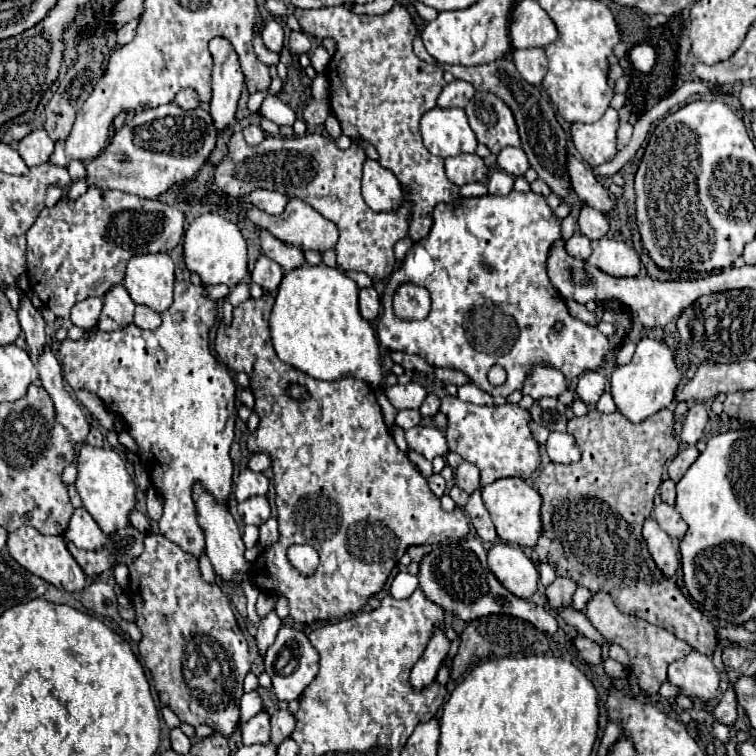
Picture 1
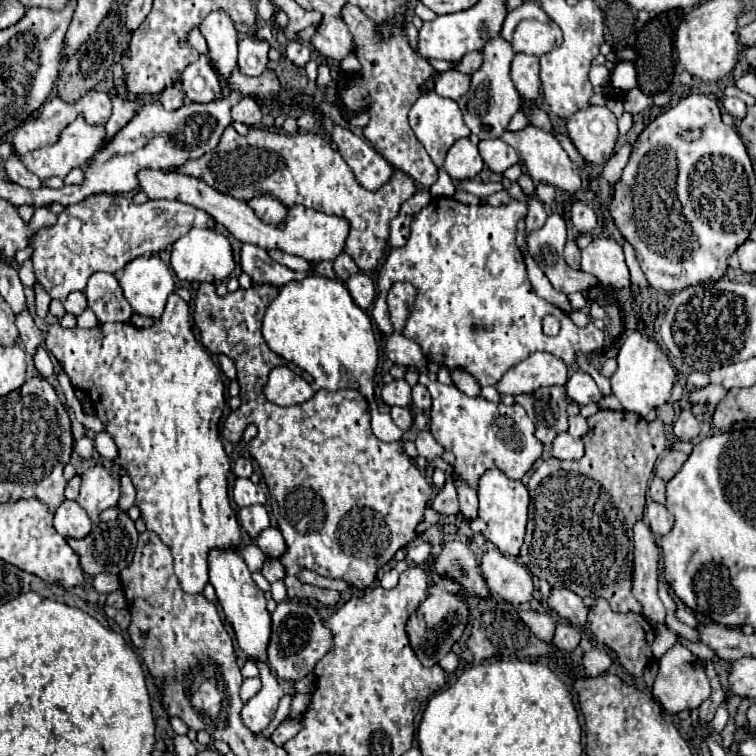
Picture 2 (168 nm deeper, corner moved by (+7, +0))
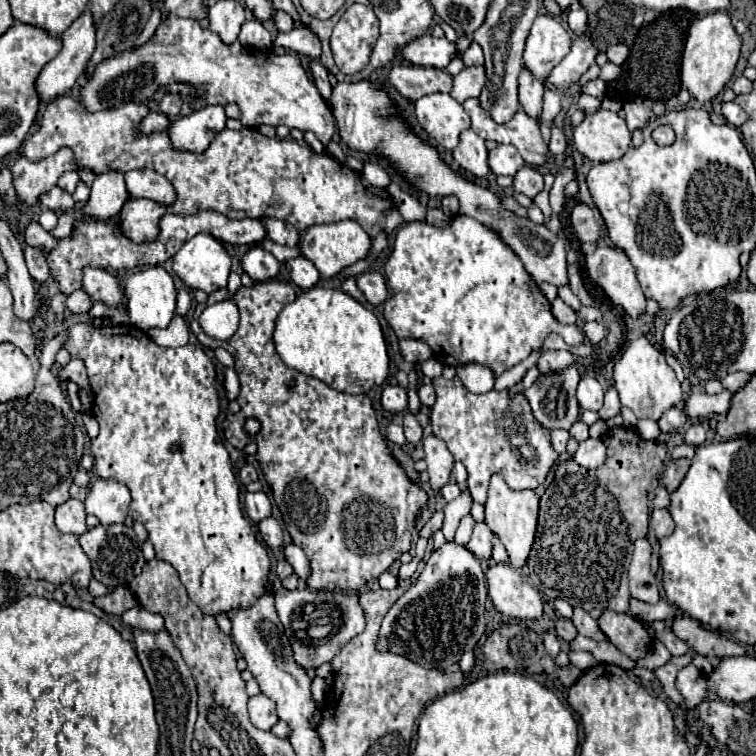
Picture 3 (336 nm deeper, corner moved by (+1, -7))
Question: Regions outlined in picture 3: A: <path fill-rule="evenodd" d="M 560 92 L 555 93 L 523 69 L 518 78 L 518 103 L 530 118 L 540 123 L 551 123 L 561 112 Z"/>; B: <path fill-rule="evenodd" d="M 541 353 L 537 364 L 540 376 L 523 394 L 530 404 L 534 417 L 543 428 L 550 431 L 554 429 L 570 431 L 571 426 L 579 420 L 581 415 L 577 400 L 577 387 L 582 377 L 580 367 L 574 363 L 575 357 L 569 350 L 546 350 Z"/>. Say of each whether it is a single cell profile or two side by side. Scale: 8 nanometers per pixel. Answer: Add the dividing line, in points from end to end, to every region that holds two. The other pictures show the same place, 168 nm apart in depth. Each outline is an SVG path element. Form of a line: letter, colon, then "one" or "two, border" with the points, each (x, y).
A: two, border (545, 86), (542, 103), (539, 120)
B: two, border (573, 363), (559, 371), (542, 372), (540, 374)

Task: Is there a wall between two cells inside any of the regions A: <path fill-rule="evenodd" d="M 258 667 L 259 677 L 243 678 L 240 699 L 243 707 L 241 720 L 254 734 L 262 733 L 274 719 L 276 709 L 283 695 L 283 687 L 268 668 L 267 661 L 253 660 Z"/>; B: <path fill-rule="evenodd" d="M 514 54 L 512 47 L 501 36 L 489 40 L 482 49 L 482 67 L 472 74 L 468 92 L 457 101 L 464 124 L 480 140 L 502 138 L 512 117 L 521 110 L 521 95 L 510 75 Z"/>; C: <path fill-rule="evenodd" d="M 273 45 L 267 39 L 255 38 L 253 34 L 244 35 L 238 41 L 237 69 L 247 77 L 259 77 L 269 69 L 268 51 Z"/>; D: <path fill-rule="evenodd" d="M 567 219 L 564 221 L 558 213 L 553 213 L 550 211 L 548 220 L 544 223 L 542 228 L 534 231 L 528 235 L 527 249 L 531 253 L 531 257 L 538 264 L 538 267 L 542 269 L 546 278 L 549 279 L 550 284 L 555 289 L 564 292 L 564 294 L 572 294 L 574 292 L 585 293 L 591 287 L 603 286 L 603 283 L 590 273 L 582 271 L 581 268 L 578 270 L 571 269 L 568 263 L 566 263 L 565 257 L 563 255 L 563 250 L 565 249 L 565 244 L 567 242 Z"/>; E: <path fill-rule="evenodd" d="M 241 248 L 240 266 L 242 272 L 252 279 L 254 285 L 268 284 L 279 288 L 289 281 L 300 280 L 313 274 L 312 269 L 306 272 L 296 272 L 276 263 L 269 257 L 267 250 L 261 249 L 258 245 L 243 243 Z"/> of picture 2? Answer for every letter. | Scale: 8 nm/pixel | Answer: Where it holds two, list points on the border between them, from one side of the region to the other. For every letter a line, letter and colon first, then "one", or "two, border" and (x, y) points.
A: two, border (259, 677), (259, 690), (243, 704)
B: one
C: one
D: one
E: one

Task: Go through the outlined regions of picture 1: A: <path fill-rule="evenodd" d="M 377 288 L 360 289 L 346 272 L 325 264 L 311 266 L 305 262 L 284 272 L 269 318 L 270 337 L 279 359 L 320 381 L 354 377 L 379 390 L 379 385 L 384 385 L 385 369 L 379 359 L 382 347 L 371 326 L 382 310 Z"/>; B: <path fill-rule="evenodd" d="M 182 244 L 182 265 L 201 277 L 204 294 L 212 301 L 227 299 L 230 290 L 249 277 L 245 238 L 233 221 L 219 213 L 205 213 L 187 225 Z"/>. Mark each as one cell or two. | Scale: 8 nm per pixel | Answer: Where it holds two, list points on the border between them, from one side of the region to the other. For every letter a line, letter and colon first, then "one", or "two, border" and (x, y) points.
A: two, border (359, 288), (357, 294), (359, 312), (371, 322)
B: two, border (205, 286), (222, 282), (230, 289)

